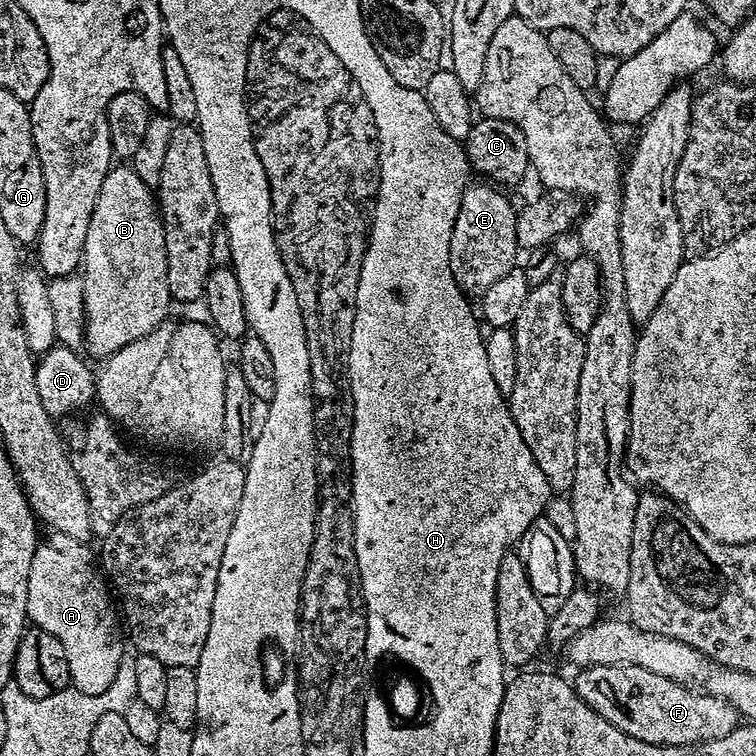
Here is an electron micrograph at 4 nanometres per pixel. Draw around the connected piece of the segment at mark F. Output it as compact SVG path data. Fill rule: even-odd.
M611 664L610 666L594 666L582 668L575 673L574 687L576 693L593 708L610 726L618 726L630 738L638 738L651 744L698 744L704 740L723 738L731 734L738 725L736 707L728 700L710 696L687 684L679 684L670 678L662 678L662 674L654 674L654 670L642 670L642 666L633 664Z

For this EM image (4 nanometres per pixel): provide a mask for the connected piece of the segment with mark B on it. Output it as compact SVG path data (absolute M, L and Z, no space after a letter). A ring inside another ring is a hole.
M113 166L108 169L106 174L106 182L102 182L102 190L98 190L98 202L94 202L94 214L90 214L90 230L86 230L86 242L84 246L84 258L82 261L82 279L84 282L84 338L83 343L86 348L89 348L94 355L100 356L99 358L107 358L113 356L118 350L122 350L122 346L130 346L130 342L134 342L138 338L142 338L146 333L152 332L160 324L165 323L169 319L167 312L167 304L173 300L170 290L168 289L168 283L166 282L166 234L164 233L164 227L162 226L162 218L160 217L160 210L158 207L157 197L154 195L153 189L146 186L146 182L142 182L142 178L138 178L138 174L134 174L134 170L131 166Z

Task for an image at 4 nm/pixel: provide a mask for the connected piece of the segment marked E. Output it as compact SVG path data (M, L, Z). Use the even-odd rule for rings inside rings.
M484 182L479 183L473 183L462 194L458 206L458 218L454 218L454 234L450 234L450 270L452 277L454 282L458 282L458 286L472 298L481 296L494 282L498 282L498 278L502 278L502 274L506 274L518 264L518 249L515 242L517 209L512 207L512 201L507 195L504 197L500 193L503 191L499 187L489 186Z

